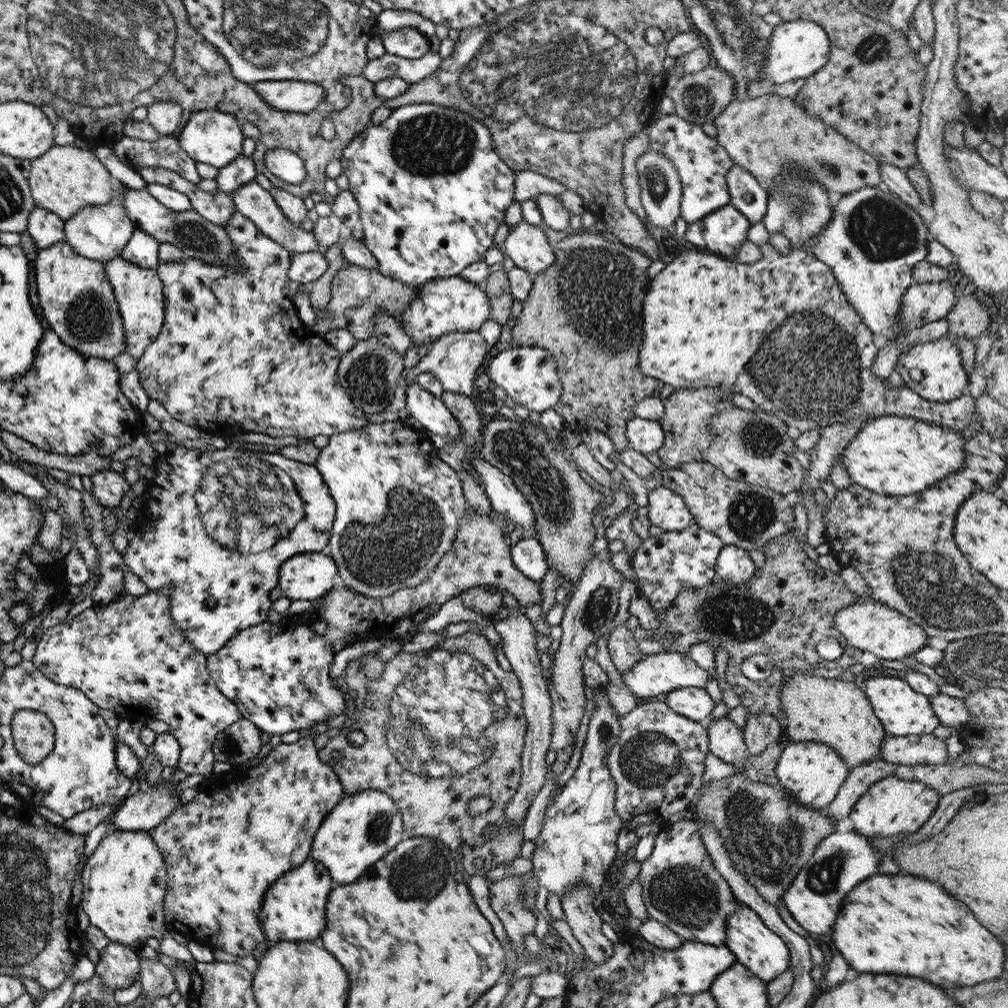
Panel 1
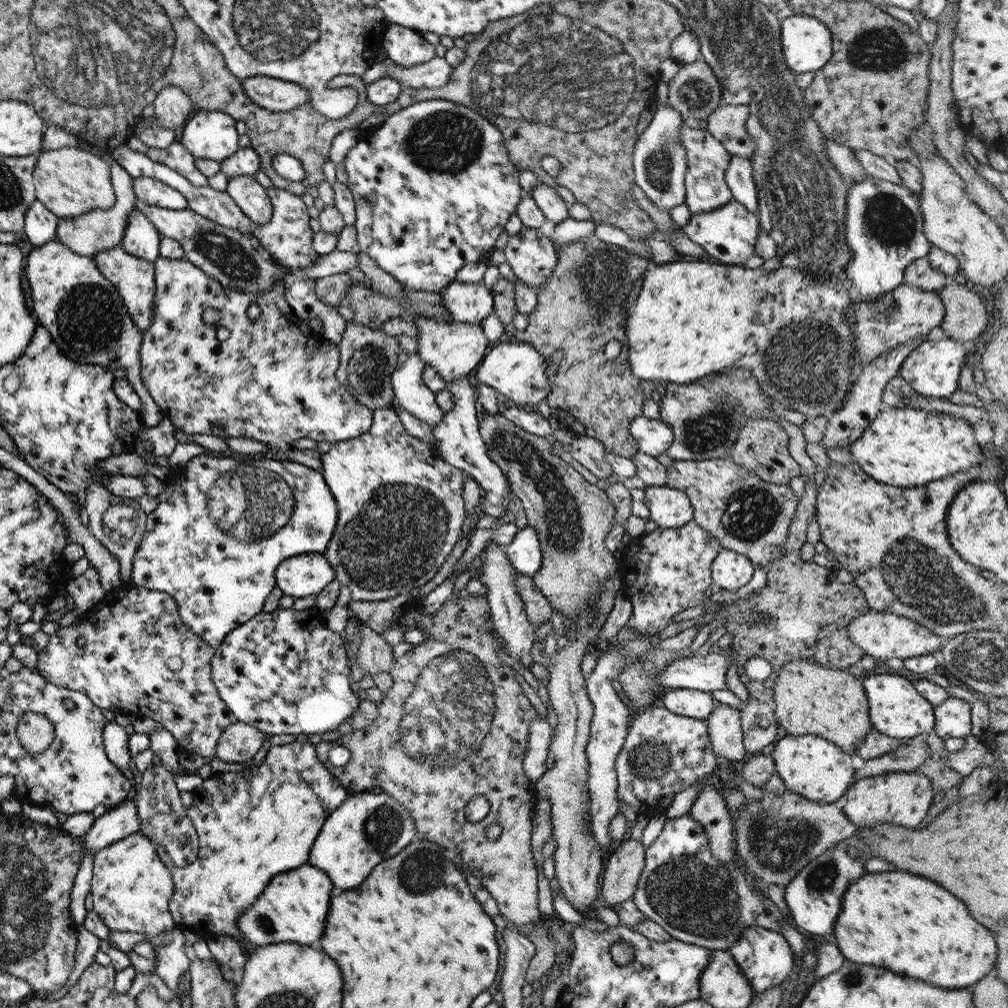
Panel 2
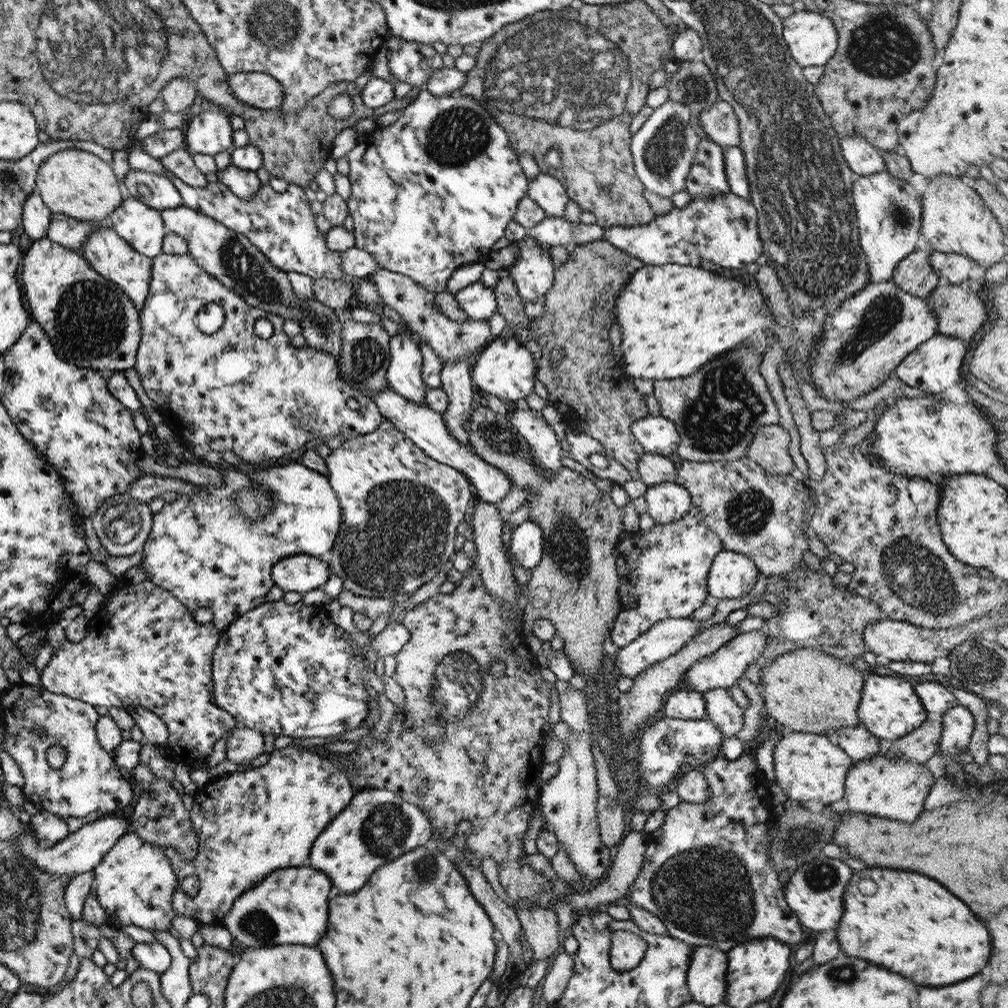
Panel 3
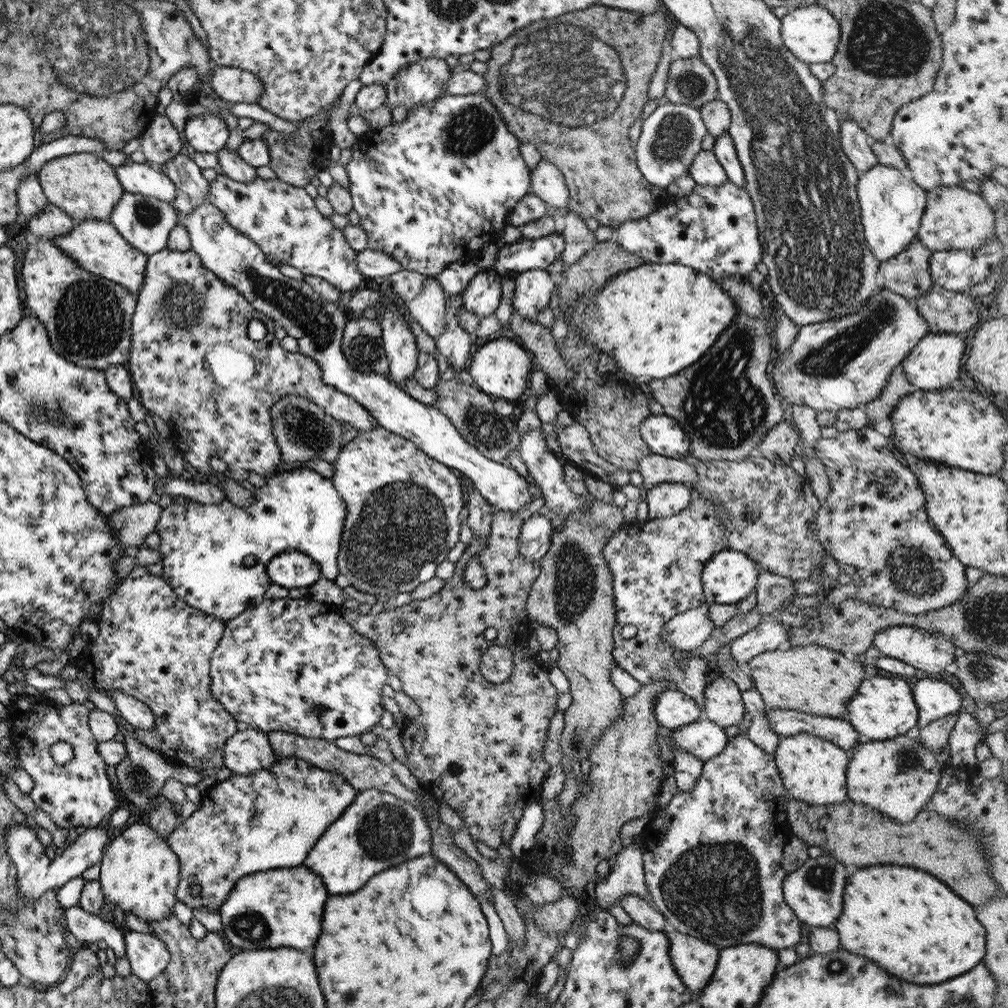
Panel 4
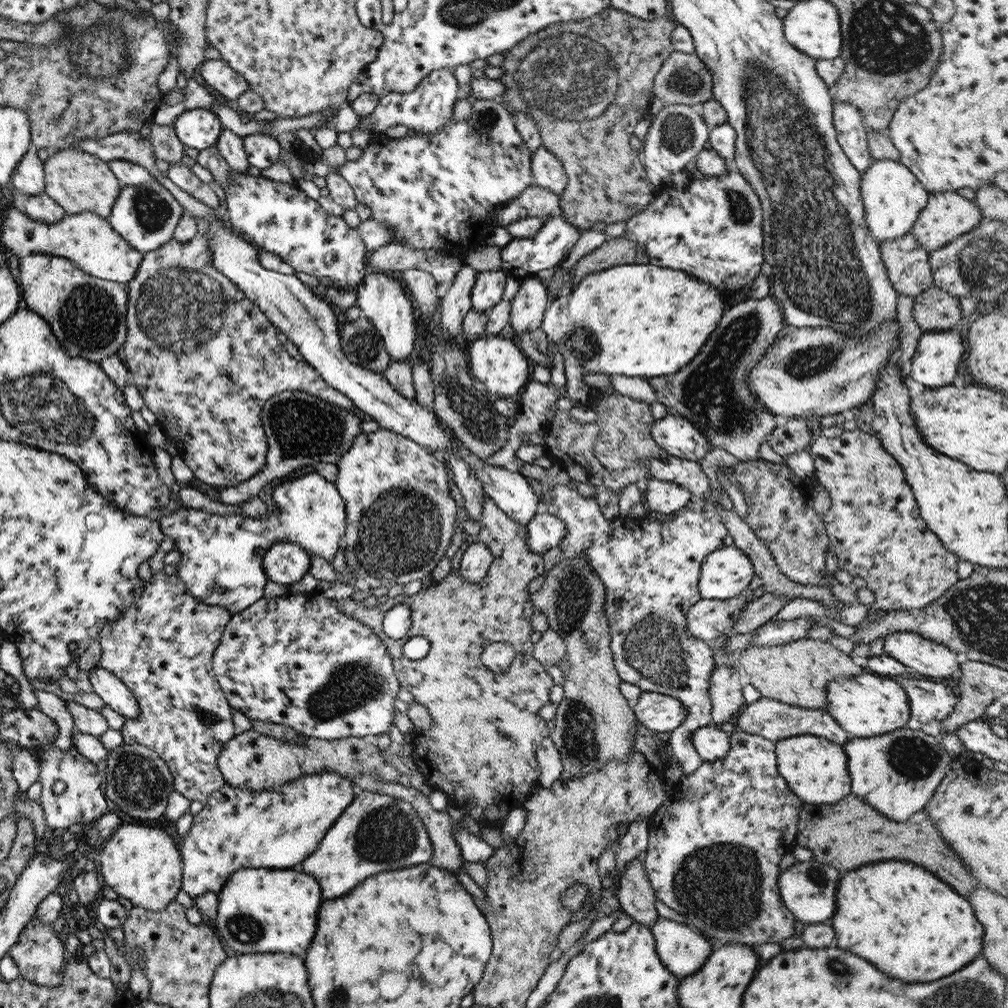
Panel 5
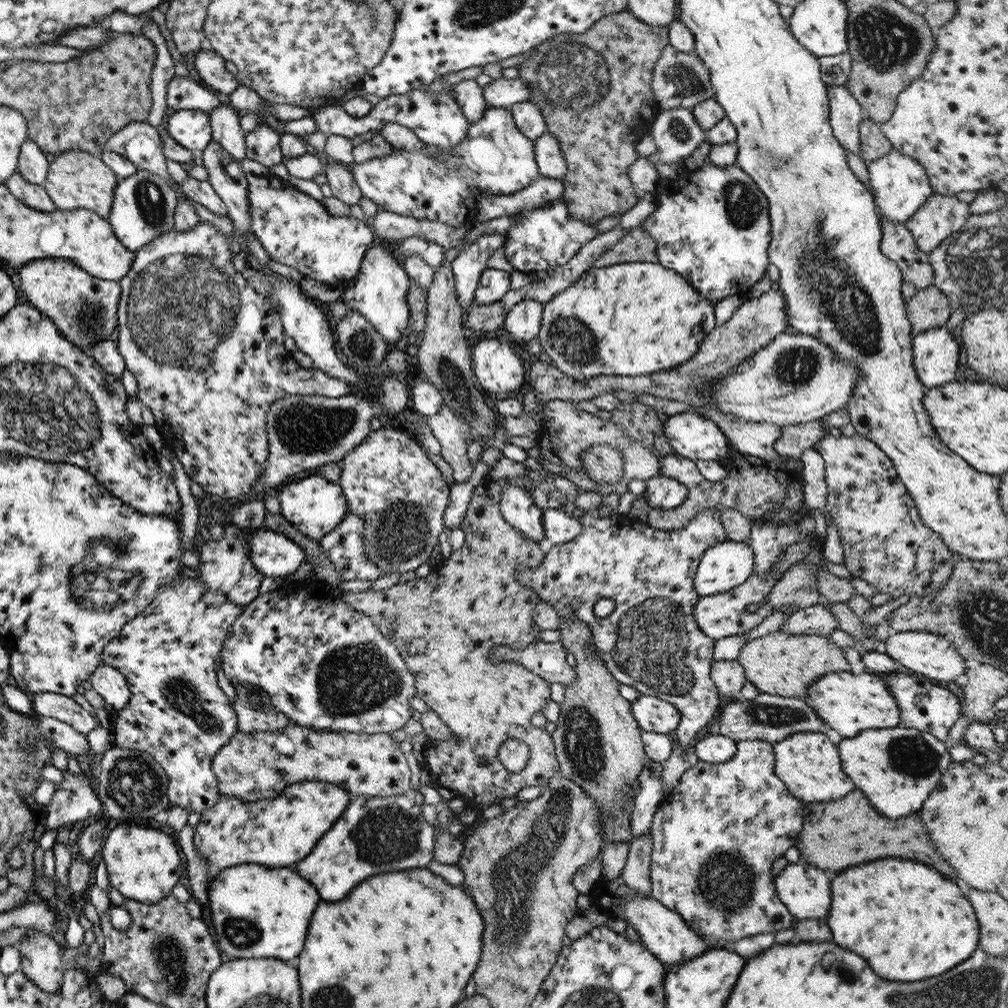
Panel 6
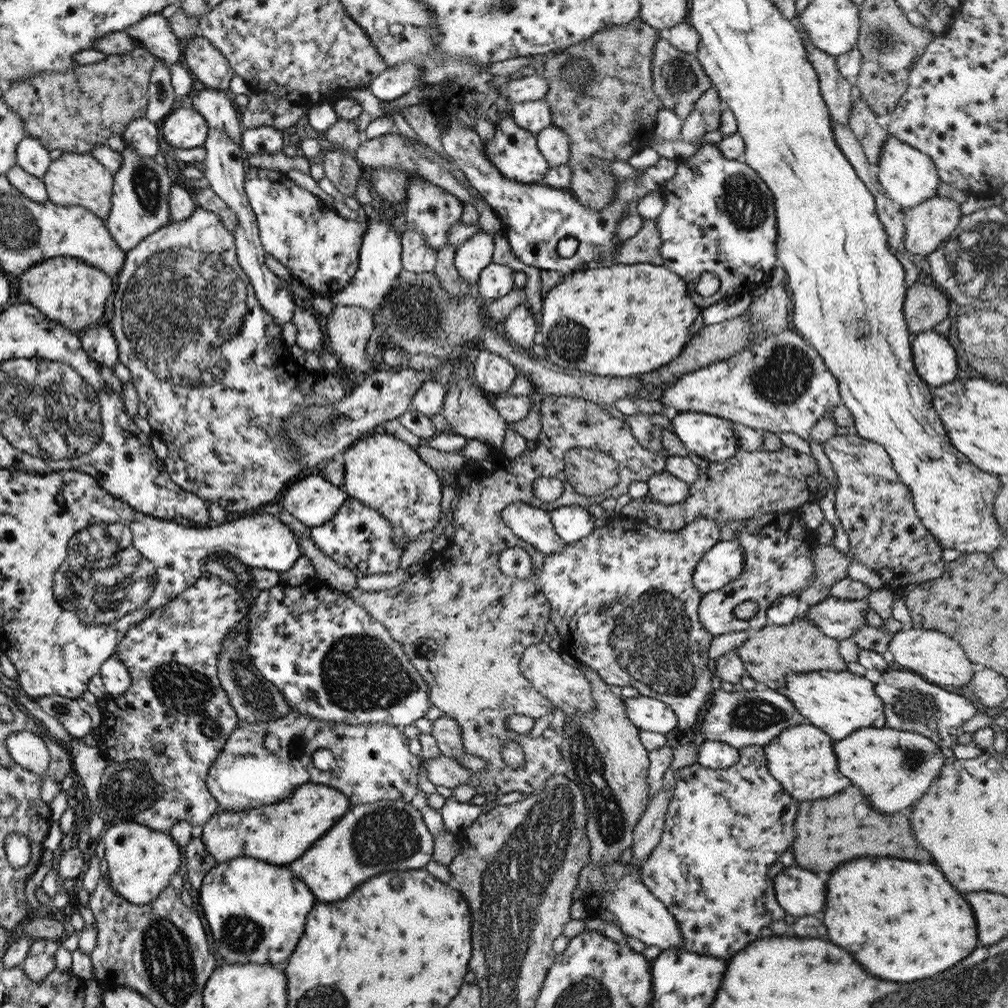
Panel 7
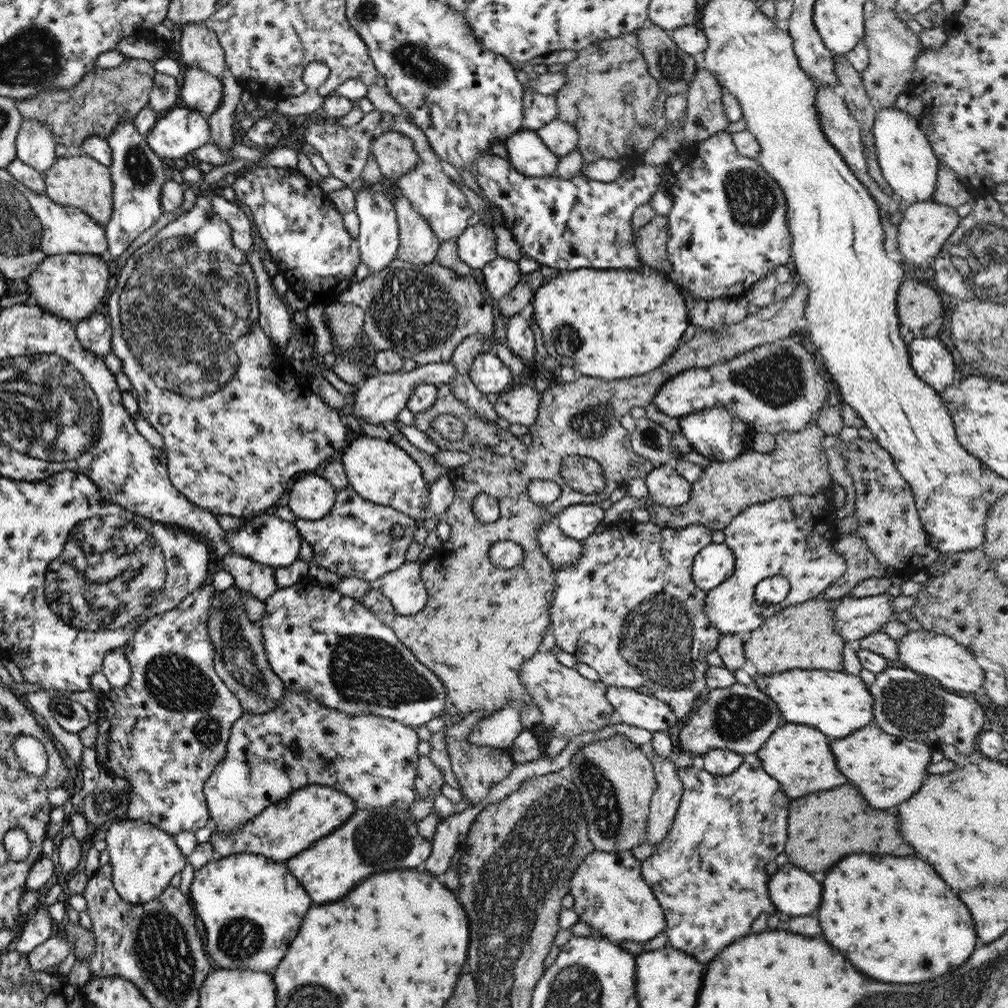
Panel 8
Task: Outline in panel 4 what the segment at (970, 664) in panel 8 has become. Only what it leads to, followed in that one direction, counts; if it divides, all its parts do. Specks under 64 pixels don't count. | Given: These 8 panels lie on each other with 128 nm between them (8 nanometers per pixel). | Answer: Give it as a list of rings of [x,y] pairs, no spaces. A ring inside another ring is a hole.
[[[892,626],[891,628],[884,628],[874,634],[872,646],[879,650],[881,656],[891,657],[913,668],[919,670],[920,674],[926,672],[933,672],[935,674],[943,675],[947,664],[954,662],[956,655],[956,648],[950,641],[950,638],[942,636],[942,634],[931,634],[925,630],[919,630],[913,626]]]

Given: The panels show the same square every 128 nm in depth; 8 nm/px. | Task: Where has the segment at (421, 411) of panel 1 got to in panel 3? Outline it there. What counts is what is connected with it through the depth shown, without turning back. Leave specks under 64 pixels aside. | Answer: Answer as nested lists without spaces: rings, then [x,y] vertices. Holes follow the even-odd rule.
[[[408,331],[395,334],[389,337],[388,353],[390,365],[384,376],[387,386],[407,402],[425,404],[427,387],[420,375],[422,356],[416,339]]]

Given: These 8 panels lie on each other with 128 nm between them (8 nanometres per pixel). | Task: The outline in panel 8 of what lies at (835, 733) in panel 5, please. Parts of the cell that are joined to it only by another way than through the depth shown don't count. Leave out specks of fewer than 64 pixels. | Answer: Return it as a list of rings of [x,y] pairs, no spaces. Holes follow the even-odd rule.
[[[735,682],[727,688],[707,691],[703,703],[686,716],[686,722],[677,734],[676,751],[703,756],[711,749],[721,749],[739,754],[742,758],[755,754],[767,740],[771,730],[781,724],[777,712],[777,705],[766,694],[757,690],[754,683],[742,685]]]

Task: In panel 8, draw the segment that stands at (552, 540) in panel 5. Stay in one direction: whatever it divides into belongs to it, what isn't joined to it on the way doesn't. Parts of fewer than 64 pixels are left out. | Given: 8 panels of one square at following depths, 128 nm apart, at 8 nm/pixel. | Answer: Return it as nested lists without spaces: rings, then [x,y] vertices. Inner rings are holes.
[[[598,504],[571,505],[556,514],[555,523],[565,536],[582,541],[595,532],[603,513]]]

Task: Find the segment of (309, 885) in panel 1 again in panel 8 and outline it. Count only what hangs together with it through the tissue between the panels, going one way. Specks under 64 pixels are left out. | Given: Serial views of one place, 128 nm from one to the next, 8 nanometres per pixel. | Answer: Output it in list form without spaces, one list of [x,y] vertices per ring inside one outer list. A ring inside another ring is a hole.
[[[251,853],[230,854],[217,861],[205,863],[194,873],[187,897],[205,928],[206,954],[219,969],[258,970],[267,974],[274,972],[291,938],[295,938],[305,910],[311,906],[311,900],[295,882],[295,878],[287,872],[285,864]]]

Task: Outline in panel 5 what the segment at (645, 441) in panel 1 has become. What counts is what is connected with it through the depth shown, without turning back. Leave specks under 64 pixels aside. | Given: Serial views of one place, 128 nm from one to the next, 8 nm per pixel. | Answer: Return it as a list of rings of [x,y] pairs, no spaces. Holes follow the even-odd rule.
[[[677,415],[654,420],[650,435],[665,454],[685,460],[699,460],[713,450],[704,434]]]

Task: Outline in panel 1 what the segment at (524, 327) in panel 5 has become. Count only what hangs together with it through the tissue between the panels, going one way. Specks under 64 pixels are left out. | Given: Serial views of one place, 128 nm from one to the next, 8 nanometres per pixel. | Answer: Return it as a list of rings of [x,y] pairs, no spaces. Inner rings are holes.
[[[523,220],[510,227],[501,247],[515,267],[531,276],[543,272],[554,261],[554,252],[541,228]]]

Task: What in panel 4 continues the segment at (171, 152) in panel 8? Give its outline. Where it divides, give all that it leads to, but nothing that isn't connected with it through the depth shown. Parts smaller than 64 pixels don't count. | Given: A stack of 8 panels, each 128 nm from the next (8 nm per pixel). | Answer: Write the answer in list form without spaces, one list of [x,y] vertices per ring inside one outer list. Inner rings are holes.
[[[199,114],[184,122],[183,136],[192,152],[216,153],[225,145],[228,131],[223,119],[214,114]]]

